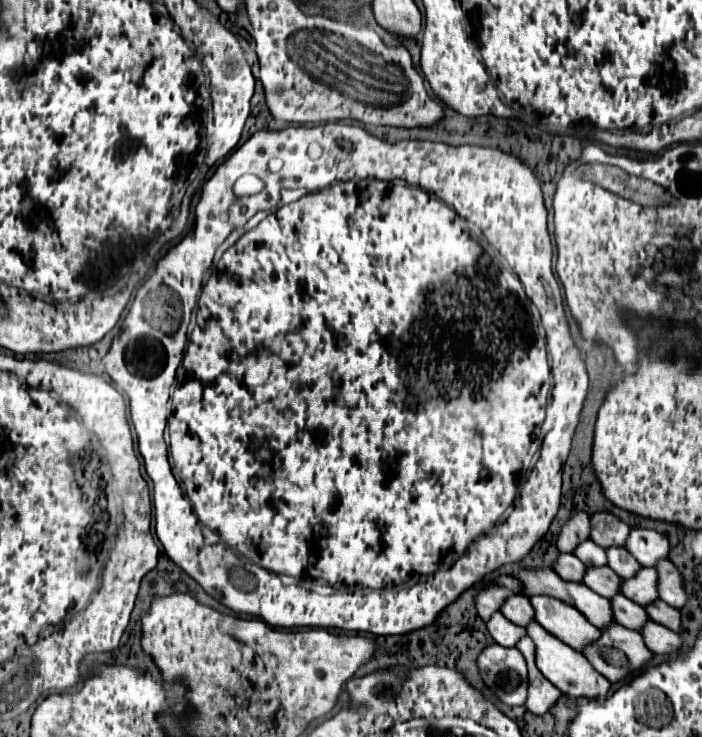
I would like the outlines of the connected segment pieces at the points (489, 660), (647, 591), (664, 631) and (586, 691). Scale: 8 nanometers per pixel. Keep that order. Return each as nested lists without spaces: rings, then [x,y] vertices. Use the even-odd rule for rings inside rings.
[[[496,643],[488,645],[478,653],[476,665],[484,685],[502,703],[512,707],[524,705],[528,675],[526,675],[526,661],[518,649],[500,647]]]
[[[640,567],[638,573],[620,583],[620,593],[638,605],[646,605],[648,601],[656,601],[656,571],[652,567]]]
[[[646,621],[644,627],[640,629],[640,635],[644,637],[646,647],[652,653],[674,653],[682,645],[682,639],[676,631],[670,631],[664,625],[658,625],[654,621]]]
[[[530,621],[526,625],[526,633],[528,637],[534,641],[536,645],[536,665],[540,669],[540,673],[552,683],[556,685],[562,693],[570,695],[572,699],[588,698],[595,699],[608,695],[610,691],[610,681],[606,677],[602,677],[600,673],[596,673],[596,669],[592,669],[592,665],[588,663],[588,659],[578,653],[576,649],[568,647],[564,641],[556,639],[554,635],[550,635],[542,625],[538,625],[536,621]]]

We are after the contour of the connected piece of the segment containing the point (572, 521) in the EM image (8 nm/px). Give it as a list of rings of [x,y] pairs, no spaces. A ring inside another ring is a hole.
[[[576,511],[560,529],[558,537],[556,537],[556,545],[558,551],[562,553],[572,553],[572,549],[576,549],[576,545],[584,539],[588,539],[588,513],[584,511]]]

